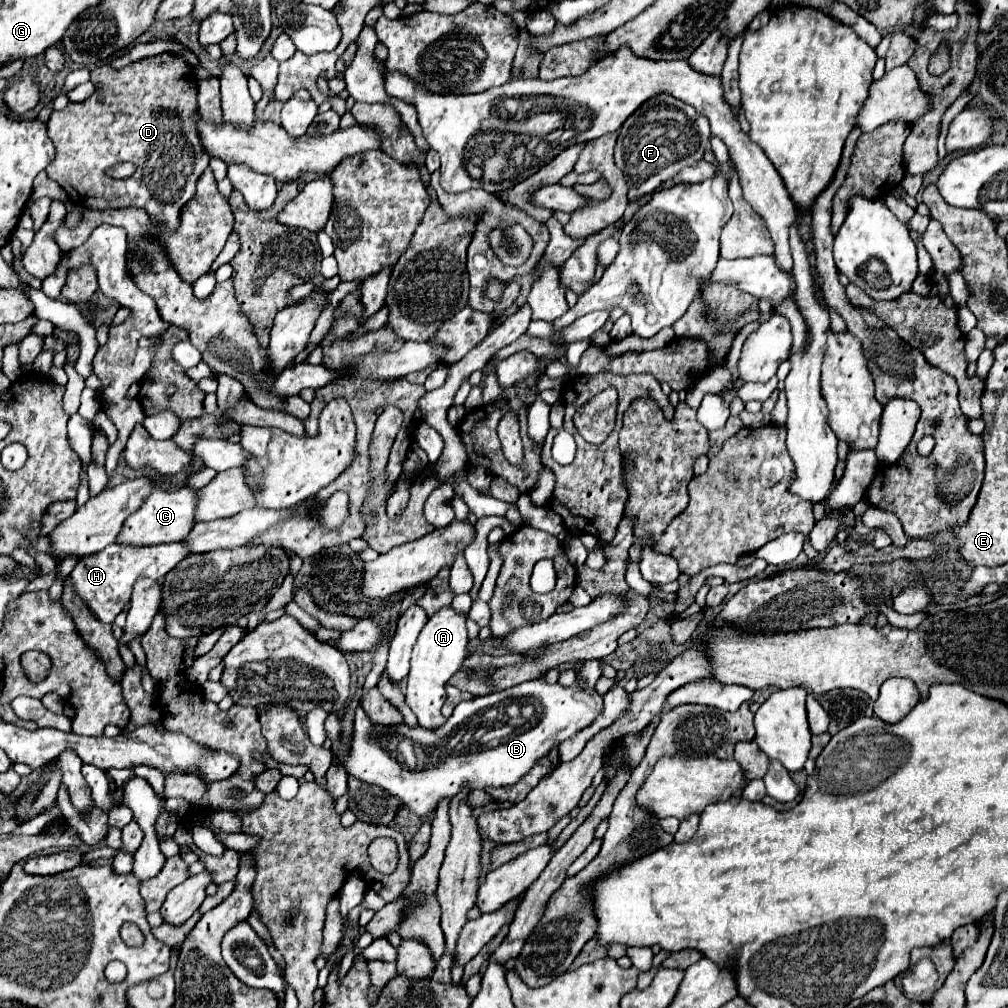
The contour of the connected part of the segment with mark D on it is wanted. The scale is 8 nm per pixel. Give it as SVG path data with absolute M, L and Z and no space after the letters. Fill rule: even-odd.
M159 54L159 56L151 56L151 58L143 58L139 62L133 62L121 70L113 70L109 66L97 66L91 70L91 82L95 84L95 94L91 98L87 98L85 102L69 102L67 108L63 108L61 112L53 112L49 122L47 122L47 128L49 128L49 138L53 140L55 144L55 158L53 162L45 168L47 176L51 180L55 180L69 196L71 204L75 206L81 206L81 208L127 208L127 206L137 206L137 208L145 208L157 222L169 226L169 228L177 228L177 222L179 222L179 212L181 208L193 198L195 194L195 182L199 180L199 176L203 174L203 170L209 166L209 156L207 152L203 150L201 146L201 138L199 138L199 132L197 132L197 126L195 126L195 120L199 116L199 106L197 106L197 78L195 78L195 70L181 62L181 66L173 66L173 54ZM119 162L131 162L135 164L135 174L131 178L125 178L125 180L117 180L117 178L111 178L107 174L109 168L117 166Z

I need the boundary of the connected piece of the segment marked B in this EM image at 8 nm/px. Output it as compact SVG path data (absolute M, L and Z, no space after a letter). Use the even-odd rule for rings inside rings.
M539 680L523 682L507 690L499 690L487 696L461 702L447 718L447 722L435 730L423 730L423 728L413 730L403 724L397 728L375 726L369 722L363 708L357 706L353 744L343 766L347 774L355 776L357 780L379 786L381 790L399 798L413 814L429 816L443 798L459 794L463 786L475 790L475 788L503 788L517 784L545 754L551 752L553 746L579 734L583 728L593 724L601 712L603 712L603 700L595 690L583 690L579 686L565 688L561 684L545 684ZM511 704L517 704L521 708L519 718L507 716L507 706Z

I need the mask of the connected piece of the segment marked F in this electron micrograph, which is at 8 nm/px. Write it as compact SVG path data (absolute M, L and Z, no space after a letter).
M657 94L643 102L623 122L615 146L615 162L625 172L629 186L629 202L645 198L677 172L699 162L709 148L709 138L709 120L671 94Z

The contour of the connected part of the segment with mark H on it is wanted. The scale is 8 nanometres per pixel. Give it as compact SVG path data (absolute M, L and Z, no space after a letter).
M169 542L169 544L157 544L157 546L109 544L99 554L81 558L71 572L71 578L75 582L77 594L81 594L81 598L89 604L93 614L103 622L113 622L113 618L129 602L133 582L137 580L139 574L159 580L189 554L191 554L191 550L187 548L187 542Z

